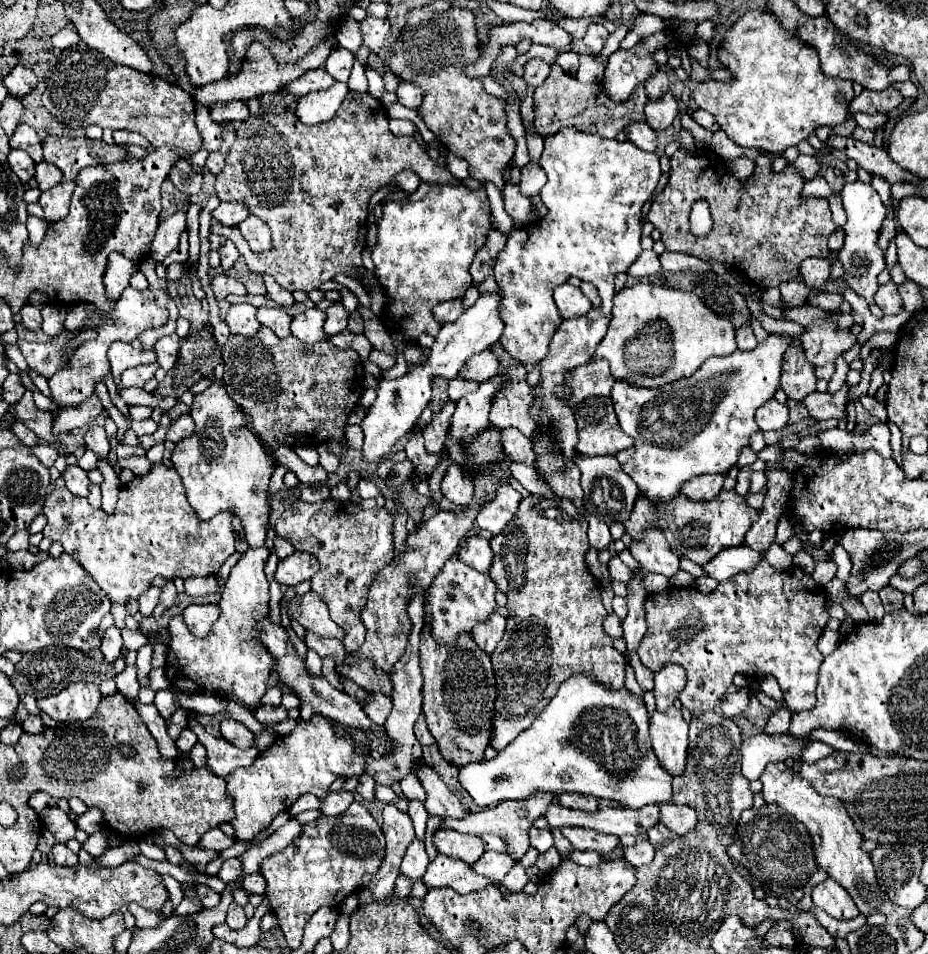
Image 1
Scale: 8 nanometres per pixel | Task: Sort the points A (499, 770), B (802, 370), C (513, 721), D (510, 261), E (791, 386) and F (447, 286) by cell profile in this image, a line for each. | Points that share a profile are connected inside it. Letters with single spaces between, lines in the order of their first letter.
A
B E
C
D
F

